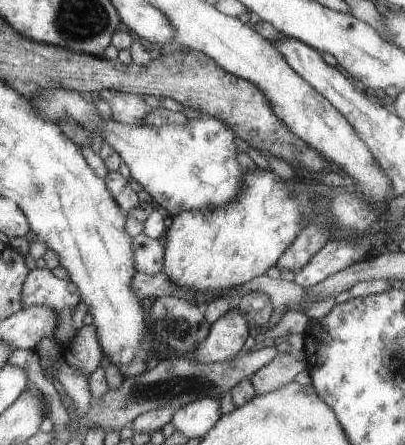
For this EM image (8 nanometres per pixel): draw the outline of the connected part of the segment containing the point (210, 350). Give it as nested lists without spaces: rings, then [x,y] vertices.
[[[236,306],[225,317],[211,324],[211,333],[204,343],[195,351],[185,353],[184,357],[195,359],[199,363],[225,363],[234,360],[252,345],[249,328],[247,313]]]

